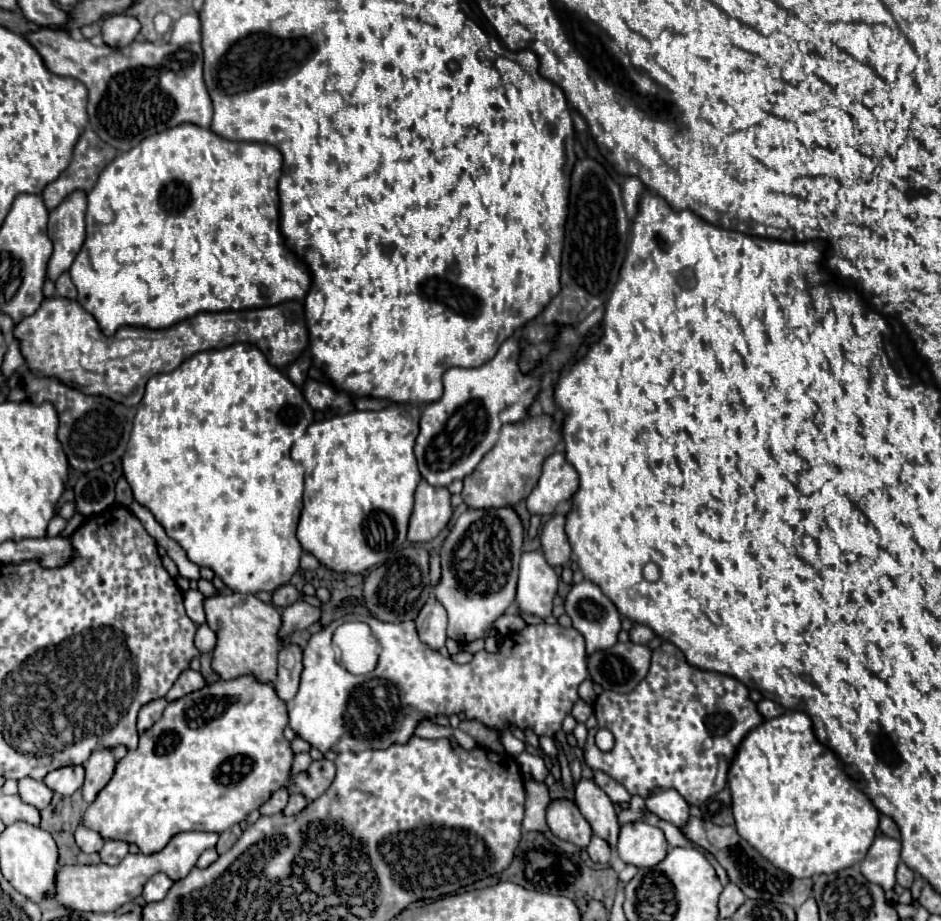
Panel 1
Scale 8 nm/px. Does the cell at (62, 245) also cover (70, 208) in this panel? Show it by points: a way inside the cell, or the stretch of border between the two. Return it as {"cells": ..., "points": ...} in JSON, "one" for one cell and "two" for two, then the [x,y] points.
{"cells":"one","points":[[66,227]]}

